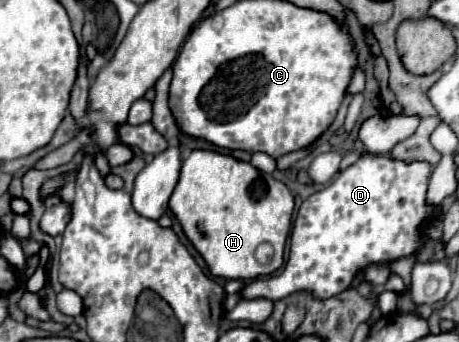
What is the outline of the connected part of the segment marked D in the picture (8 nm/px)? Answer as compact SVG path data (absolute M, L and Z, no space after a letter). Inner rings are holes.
M362 154L352 166L340 172L340 176L324 190L312 194L306 198L298 210L298 216L294 220L294 230L290 238L290 250L292 258L286 262L286 268L282 274L272 276L268 280L254 280L248 286L242 288L244 300L282 300L298 290L310 290L316 298L330 298L334 294L340 294L352 284L352 278L358 270L372 262L394 262L402 256L408 256L416 252L422 244L420 236L420 224L424 220L434 218L436 208L426 204L426 188L430 178L430 166L424 162L404 164L394 162L388 158L374 158L368 154Z

